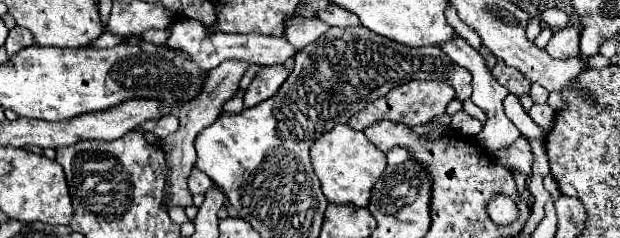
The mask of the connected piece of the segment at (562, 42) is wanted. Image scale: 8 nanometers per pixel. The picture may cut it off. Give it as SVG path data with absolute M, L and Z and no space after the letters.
M569 25L565 29L559 29L551 41L547 43L547 53L557 59L577 57L579 55L579 39L581 39L581 27Z

